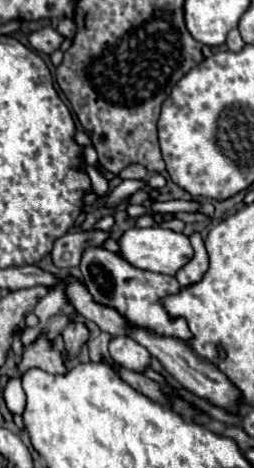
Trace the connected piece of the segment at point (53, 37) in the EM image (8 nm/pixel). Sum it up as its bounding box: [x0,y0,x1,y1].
[29,27,63,53]

